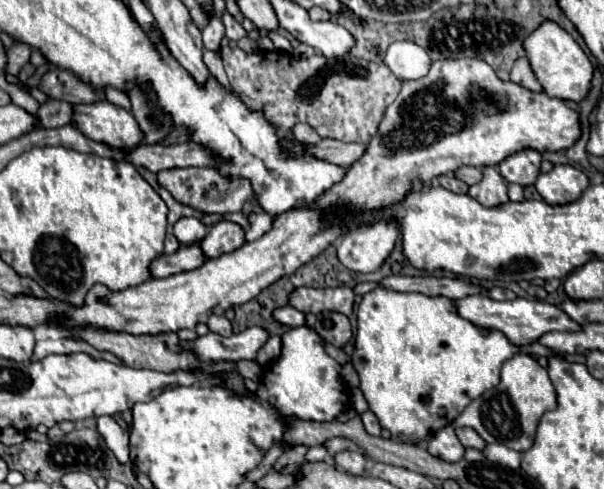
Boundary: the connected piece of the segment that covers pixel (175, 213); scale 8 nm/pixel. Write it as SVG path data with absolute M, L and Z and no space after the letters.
M158 187L158 194L164 201L166 201L166 205L168 205L168 209L170 209L170 213L168 213L168 223L170 225L174 225L180 217L202 217L202 213L200 211L196 211L196 209L192 209L192 207L188 207L188 205L180 205L180 203L176 203L176 199L166 191L166 189L162 187Z

